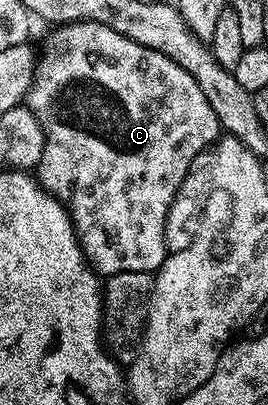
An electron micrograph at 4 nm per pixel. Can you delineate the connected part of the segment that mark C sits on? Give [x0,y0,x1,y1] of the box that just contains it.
[26,21,221,275]

